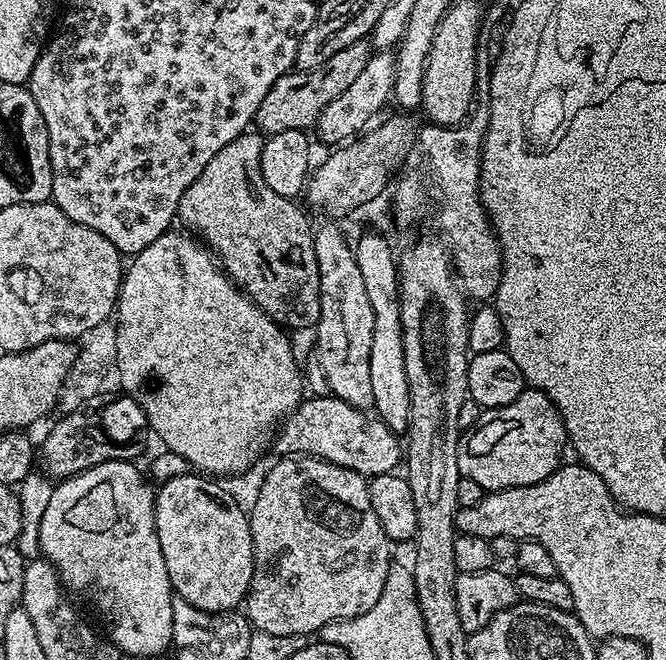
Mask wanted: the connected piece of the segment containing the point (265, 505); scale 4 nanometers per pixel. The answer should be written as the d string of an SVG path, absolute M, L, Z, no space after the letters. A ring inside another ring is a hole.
M286 456L277 461L277 464L265 474L264 481L261 482L260 489L256 492L256 501L253 502L252 508L250 507L248 525L252 535L254 566L252 567L252 581L246 597L246 615L249 624L257 632L308 638L330 622L349 620L358 614L366 614L366 610L370 610L370 606L374 606L374 602L382 598L382 586L386 586L386 574L394 563L394 557L388 549L390 547L388 535L378 522L378 514L374 514L374 506L370 506L368 480L365 476L329 461L319 460L316 456Z

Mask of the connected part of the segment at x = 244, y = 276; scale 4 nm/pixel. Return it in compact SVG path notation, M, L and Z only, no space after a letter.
M249 130L234 138L234 142L222 146L222 150L206 162L206 170L202 170L202 174L190 182L186 194L182 194L178 220L215 253L220 267L227 272L233 284L246 293L275 324L288 330L311 329L319 322L319 266L312 240L314 228L308 225L295 199L274 194L274 190L266 186L266 178L262 178L263 145L264 140L255 131Z

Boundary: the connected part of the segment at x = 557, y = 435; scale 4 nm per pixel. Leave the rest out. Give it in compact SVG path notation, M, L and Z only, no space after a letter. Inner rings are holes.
M528 386L510 406L481 411L472 428L461 435L458 470L461 476L478 482L485 493L534 486L561 467L567 444L568 435L554 402L542 390Z

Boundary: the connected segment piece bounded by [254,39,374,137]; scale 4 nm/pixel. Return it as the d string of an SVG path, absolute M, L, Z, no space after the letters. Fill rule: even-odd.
M362 39L354 42L346 50L338 50L338 54L334 54L334 58L326 61L323 68L309 72L291 70L285 73L274 82L258 106L255 127L265 137L282 134L282 130L311 129L327 104L334 102L334 98L345 92L357 80L358 74L366 70L366 62L373 55L371 43L367 39Z

